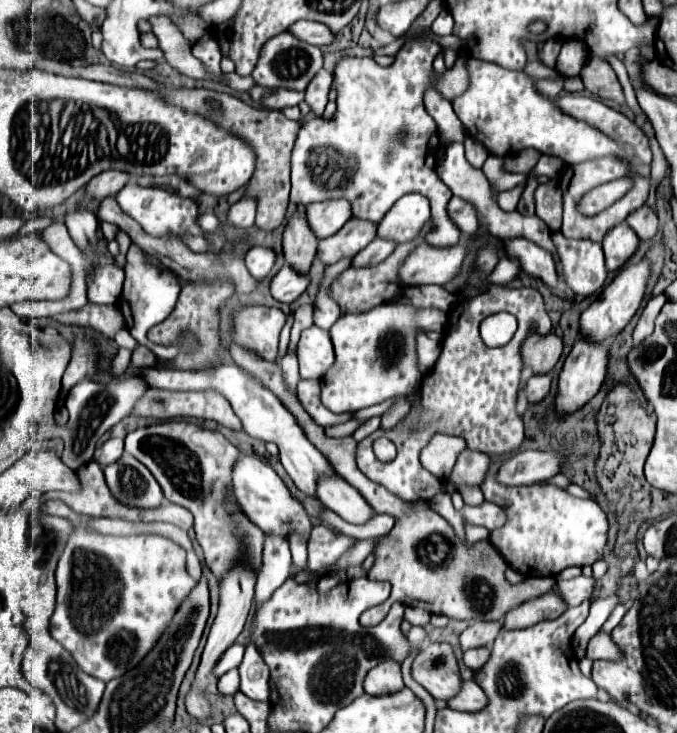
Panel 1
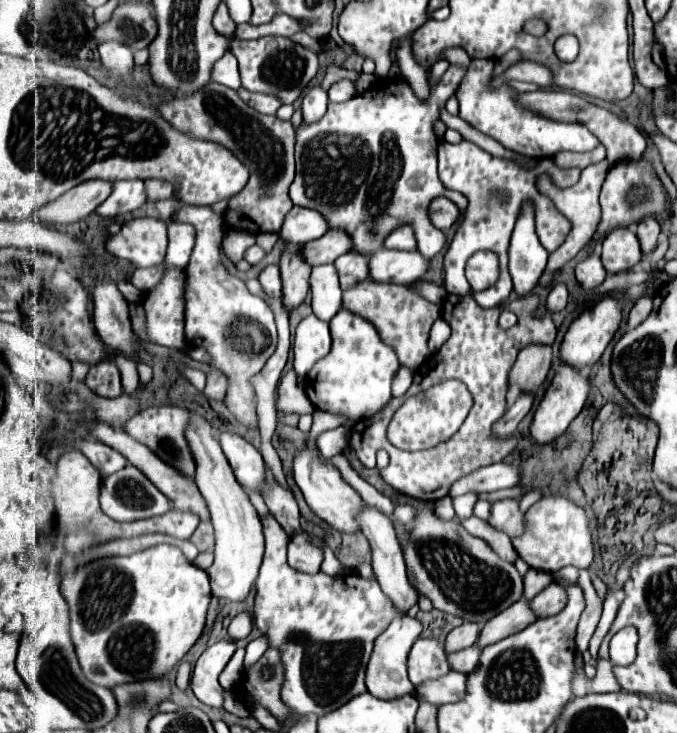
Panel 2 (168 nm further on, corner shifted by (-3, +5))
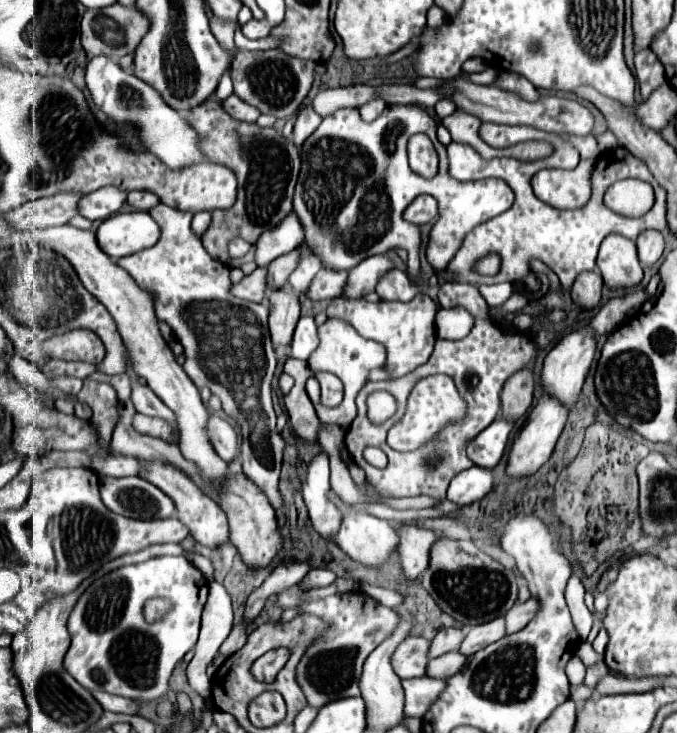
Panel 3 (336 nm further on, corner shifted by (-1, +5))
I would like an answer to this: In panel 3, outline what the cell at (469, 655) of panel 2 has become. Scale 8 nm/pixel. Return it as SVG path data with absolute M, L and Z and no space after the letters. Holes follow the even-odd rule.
M446 652L438 658L432 658L426 666L426 676L430 678L440 678L440 680L448 680L450 676L454 676L466 662L466 656L460 652Z

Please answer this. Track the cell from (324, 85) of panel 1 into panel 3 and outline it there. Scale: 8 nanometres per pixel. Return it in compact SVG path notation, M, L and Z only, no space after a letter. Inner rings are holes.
M306 106L298 112L296 124L294 124L294 146L300 150L304 140L320 126L322 118L312 110L312 106Z

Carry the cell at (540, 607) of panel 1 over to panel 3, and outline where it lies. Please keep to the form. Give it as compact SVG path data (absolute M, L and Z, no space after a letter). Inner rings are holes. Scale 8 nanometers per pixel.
M496 618L492 622L486 622L486 624L480 624L480 626L472 626L466 634L466 638L462 640L462 646L460 646L460 652L464 656L472 656L476 654L478 650L486 648L488 644L500 640L504 636L504 618Z

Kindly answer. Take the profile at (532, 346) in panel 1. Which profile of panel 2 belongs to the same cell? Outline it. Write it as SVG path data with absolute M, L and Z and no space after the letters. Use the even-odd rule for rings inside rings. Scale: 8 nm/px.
M528 344L524 350L520 350L510 370L510 384L518 384L520 390L536 390L544 382L550 366L552 346Z

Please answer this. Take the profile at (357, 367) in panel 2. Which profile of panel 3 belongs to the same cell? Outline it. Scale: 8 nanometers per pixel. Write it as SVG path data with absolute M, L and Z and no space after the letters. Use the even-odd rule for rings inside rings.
M328 320L326 324L322 324L318 328L318 334L320 334L320 344L310 354L308 366L312 370L316 370L316 372L324 370L324 372L336 374L342 380L342 384L344 384L344 400L336 408L326 408L326 406L316 402L316 412L318 412L318 418L324 424L336 424L340 428L346 428L356 418L356 404L354 404L356 394L368 382L368 370L384 366L384 362L386 362L386 348L382 344L378 344L378 342L362 338L352 326L348 326L342 320Z

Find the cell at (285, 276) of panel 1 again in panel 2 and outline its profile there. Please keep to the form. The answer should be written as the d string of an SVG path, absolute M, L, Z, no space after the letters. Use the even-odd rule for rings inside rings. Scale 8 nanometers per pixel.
M278 264L266 266L262 270L262 274L260 274L258 280L260 280L264 292L270 298L282 298L282 280L280 280L280 268L278 268Z

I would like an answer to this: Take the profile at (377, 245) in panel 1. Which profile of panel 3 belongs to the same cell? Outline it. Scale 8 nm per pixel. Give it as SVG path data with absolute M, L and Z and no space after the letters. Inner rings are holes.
M322 268L314 276L306 296L310 300L332 300L342 292L342 288L346 284L346 278L348 278L348 272L336 272L336 270Z

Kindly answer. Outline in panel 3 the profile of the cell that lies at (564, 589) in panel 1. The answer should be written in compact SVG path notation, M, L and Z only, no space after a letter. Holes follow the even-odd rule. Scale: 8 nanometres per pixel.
M532 598L524 604L516 602L512 606L512 610L504 616L506 618L506 634L514 634L514 632L522 630L530 622L530 618L536 614L536 610L538 610L538 602L534 602Z

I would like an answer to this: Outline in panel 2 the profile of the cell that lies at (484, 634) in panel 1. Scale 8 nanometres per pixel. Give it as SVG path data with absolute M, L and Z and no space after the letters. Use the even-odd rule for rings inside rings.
M464 622L462 626L454 628L454 630L448 634L446 644L444 644L446 652L452 654L452 652L458 652L458 650L462 650L462 648L472 646L472 644L478 640L480 632L482 632L482 626L480 626L478 622Z

